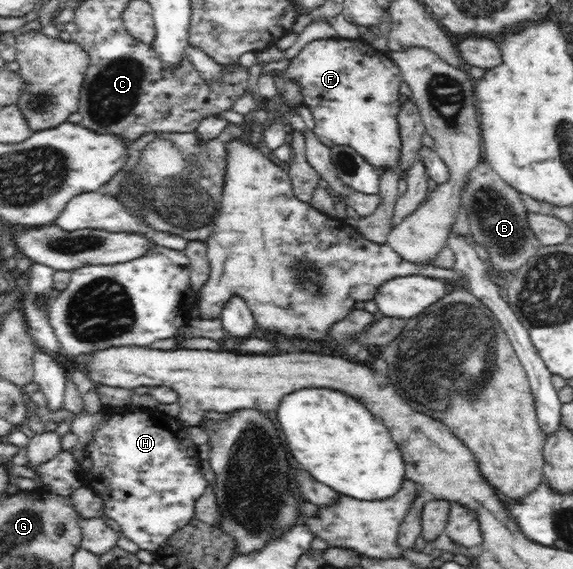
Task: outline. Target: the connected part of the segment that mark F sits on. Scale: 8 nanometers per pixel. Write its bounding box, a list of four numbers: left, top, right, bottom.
[283,38,404,172]

